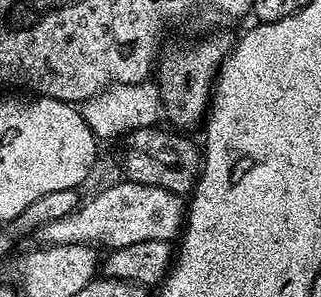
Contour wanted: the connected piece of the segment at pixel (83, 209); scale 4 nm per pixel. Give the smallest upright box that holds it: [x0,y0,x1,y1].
[35,181,183,249]

